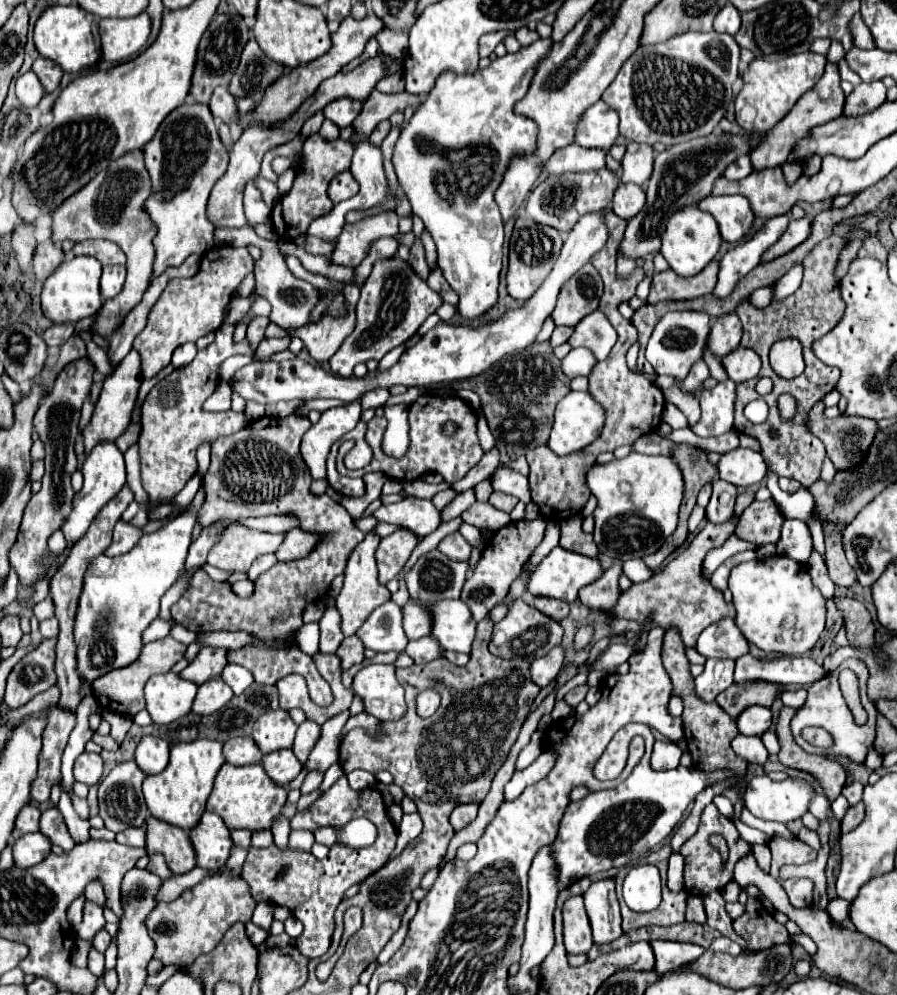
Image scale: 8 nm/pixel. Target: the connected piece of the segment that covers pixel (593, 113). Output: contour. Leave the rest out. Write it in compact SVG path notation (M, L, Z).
M604 101L594 103L576 127L576 143L608 151L618 139L618 113Z

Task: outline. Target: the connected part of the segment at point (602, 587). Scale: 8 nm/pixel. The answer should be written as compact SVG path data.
M614 565L606 569L604 575L596 579L592 585L586 585L584 589L580 589L578 599L582 601L582 605L598 613L610 613L616 607L616 601L620 599L620 593L622 593L618 585L620 575L622 575L622 567Z

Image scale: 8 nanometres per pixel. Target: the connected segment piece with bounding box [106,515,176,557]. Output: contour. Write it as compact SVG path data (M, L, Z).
M170 515L170 517L166 517L166 519L148 521L148 525L144 525L144 527L134 527L134 525L130 525L130 523L126 523L126 521L120 519L120 521L116 523L114 539L112 539L112 545L108 547L106 555L112 557L112 555L122 555L122 553L130 551L130 549L138 543L138 539L140 539L142 535L152 533L152 531L158 531L164 523L170 523L174 517L176 517L176 515Z

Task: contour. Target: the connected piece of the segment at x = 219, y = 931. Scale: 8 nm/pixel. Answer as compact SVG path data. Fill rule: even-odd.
M240 847L232 849L232 857L218 875L210 875L192 889L184 891L170 903L158 903L152 915L146 919L148 933L156 945L154 957L162 967L188 967L200 955L210 953L222 941L226 929L238 921L246 923L252 917L256 901L252 899L246 881L240 877L240 867L246 859L246 851Z

